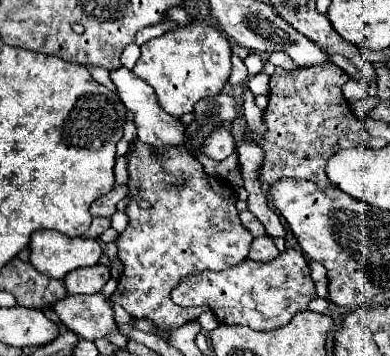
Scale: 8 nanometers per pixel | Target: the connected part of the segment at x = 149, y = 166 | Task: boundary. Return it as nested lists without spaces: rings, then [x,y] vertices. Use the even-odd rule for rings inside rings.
[[[136,141],[136,151],[126,155],[130,161],[130,195],[146,199],[150,209],[142,209],[136,201],[126,207],[130,217],[128,227],[118,235],[118,259],[124,263],[118,289],[112,301],[122,305],[134,319],[148,319],[154,323],[154,333],[170,335],[188,321],[198,319],[204,307],[178,307],[172,303],[170,291],[190,273],[204,269],[222,271],[238,265],[248,257],[252,233],[240,225],[236,209],[236,191],[228,181],[204,173],[192,153],[184,147],[156,149]],[[158,151],[158,159],[154,157]]]

